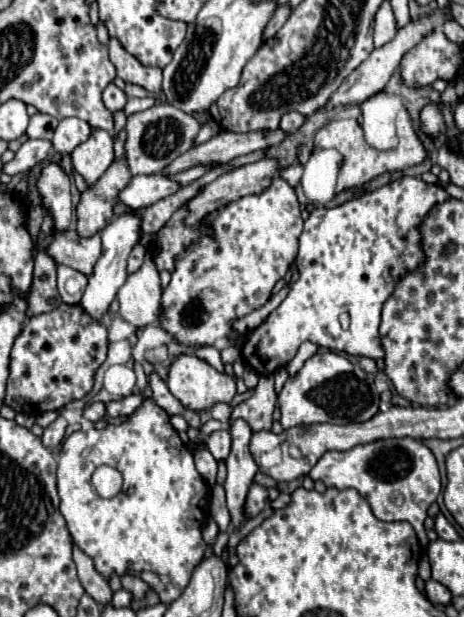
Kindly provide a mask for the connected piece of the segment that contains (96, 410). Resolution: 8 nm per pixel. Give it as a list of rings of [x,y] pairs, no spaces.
[[[92,403],[90,407],[84,409],[84,417],[86,417],[88,421],[92,421],[92,423],[100,421],[104,415],[106,415],[106,405],[104,405],[104,403]]]

